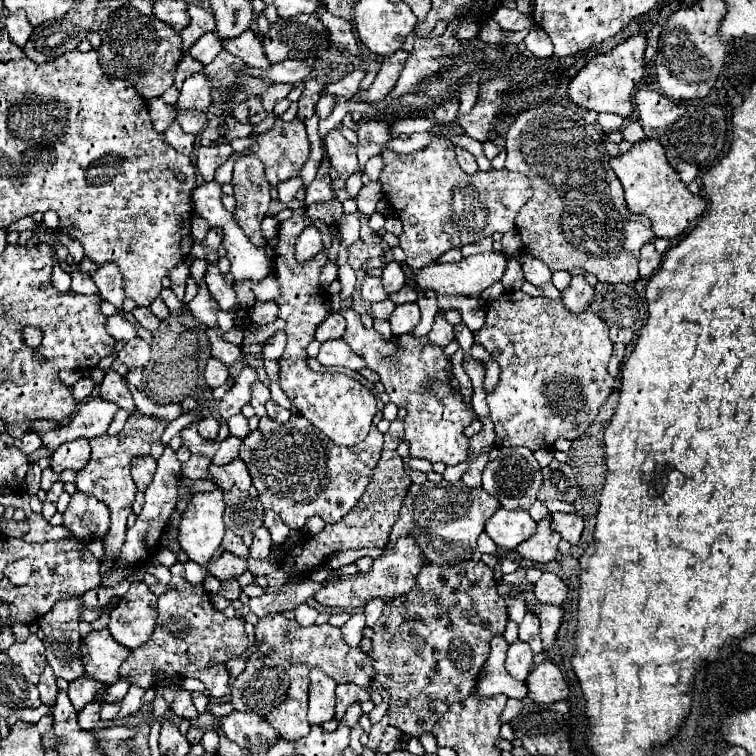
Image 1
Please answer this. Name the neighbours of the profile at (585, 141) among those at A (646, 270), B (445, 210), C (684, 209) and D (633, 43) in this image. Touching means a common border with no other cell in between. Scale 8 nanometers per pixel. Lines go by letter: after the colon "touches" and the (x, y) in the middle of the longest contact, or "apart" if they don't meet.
A: touches (639, 256)
B: touches (531, 191)
C: touches (625, 201)
D: touches (572, 99)

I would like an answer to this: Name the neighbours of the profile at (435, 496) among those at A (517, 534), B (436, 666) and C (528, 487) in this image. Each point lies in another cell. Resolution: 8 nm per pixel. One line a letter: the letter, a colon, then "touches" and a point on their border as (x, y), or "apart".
A: touches (488, 518)
B: touches (448, 564)
C: touches (492, 495)

